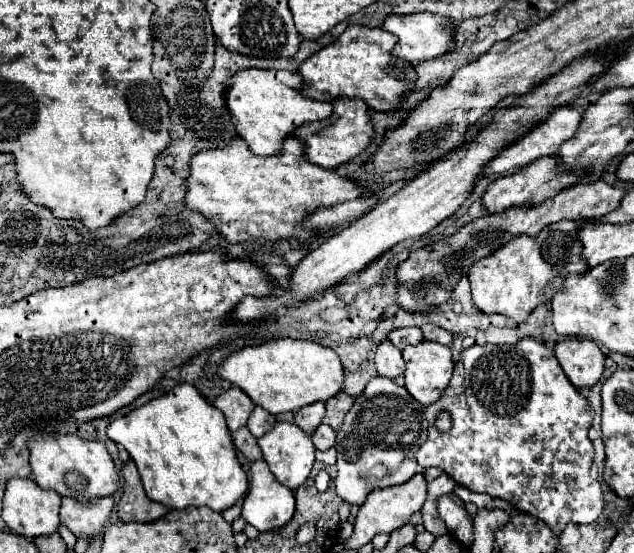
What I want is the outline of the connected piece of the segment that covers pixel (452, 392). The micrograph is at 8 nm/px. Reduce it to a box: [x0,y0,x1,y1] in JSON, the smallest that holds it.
[415,338,603,534]

